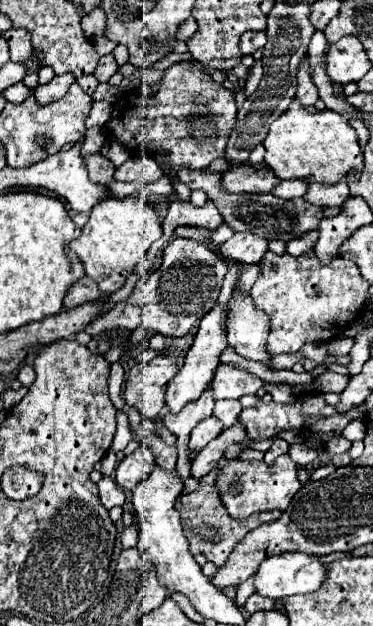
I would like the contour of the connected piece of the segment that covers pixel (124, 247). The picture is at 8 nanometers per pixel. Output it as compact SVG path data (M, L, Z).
M132 194L126 198L104 198L90 210L90 220L82 228L82 236L70 242L70 250L80 258L80 262L84 262L86 276L96 280L98 290L108 296L124 286L136 264L160 236L160 214L144 196Z

